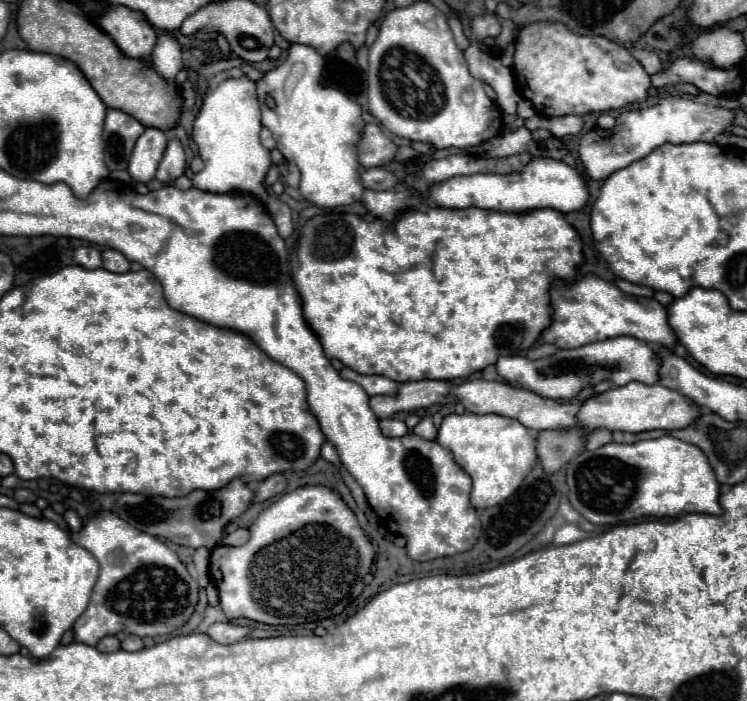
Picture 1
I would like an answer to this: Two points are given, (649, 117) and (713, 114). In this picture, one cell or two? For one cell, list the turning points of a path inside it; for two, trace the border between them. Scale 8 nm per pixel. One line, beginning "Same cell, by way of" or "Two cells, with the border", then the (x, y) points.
Same cell, by way of (650, 118), (684, 117)

